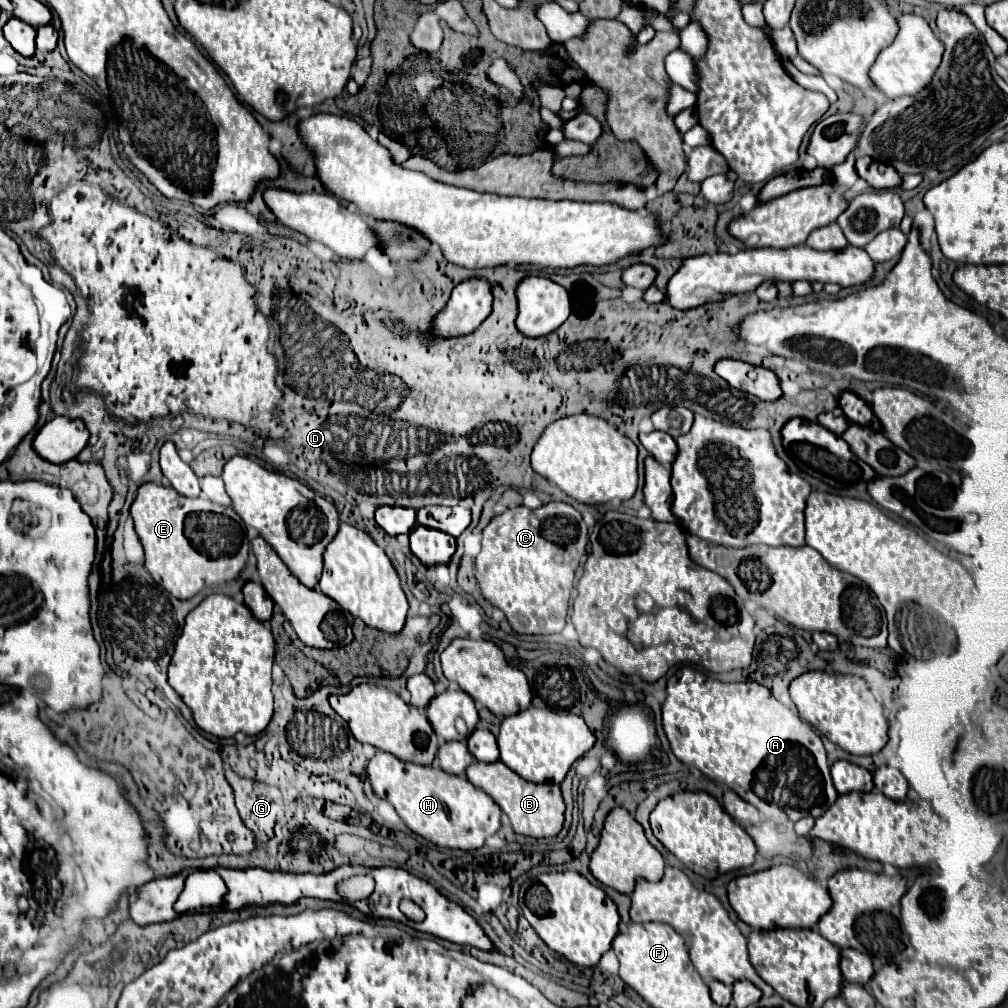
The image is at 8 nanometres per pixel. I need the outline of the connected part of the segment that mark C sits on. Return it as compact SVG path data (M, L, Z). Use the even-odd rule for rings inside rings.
M549 502L537 510L525 506L509 508L483 530L481 552L475 560L475 578L485 600L503 610L515 632L555 634L565 626L567 600L585 546L587 526L573 506Z

